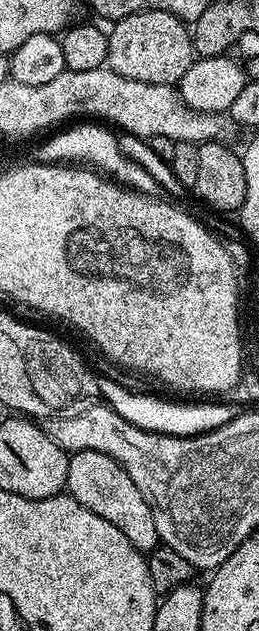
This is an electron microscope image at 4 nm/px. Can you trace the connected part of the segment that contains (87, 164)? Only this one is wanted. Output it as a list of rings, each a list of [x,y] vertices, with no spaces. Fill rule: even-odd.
[[[69,124],[48,136],[42,137],[33,150],[32,161],[43,166],[60,166],[62,164],[80,164],[85,168],[92,168],[101,177],[116,182],[118,186],[134,190],[148,198],[165,198],[166,191],[147,172],[146,168],[135,163],[120,150],[118,135],[112,129],[101,124]],[[113,133],[113,134],[112,134]],[[50,137],[50,138],[49,138]],[[45,138],[45,139],[44,139]]]

